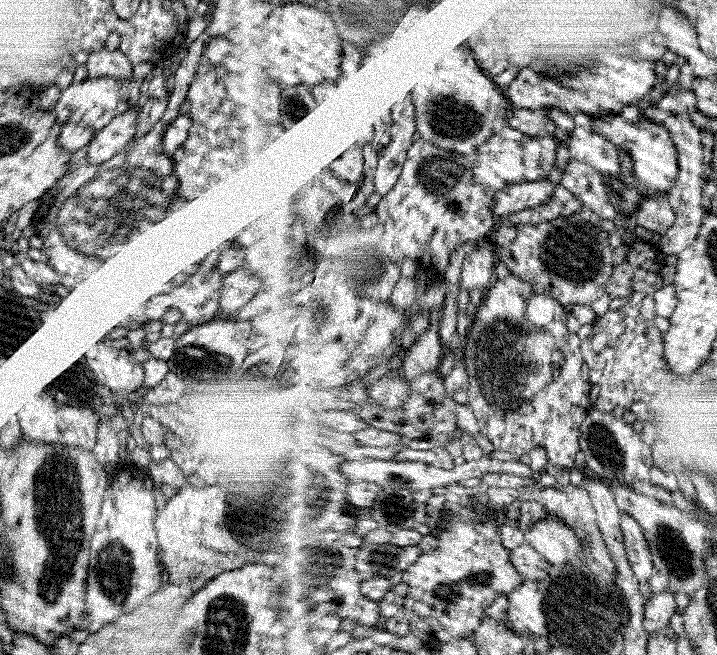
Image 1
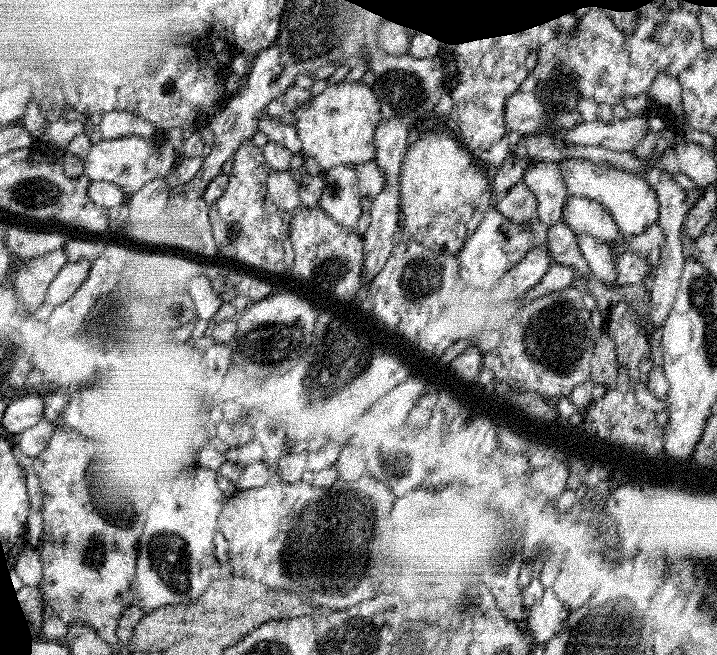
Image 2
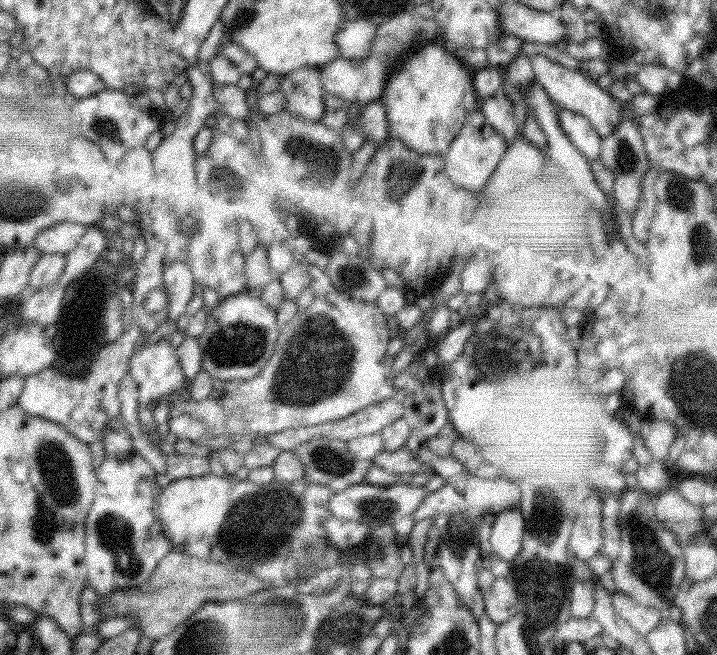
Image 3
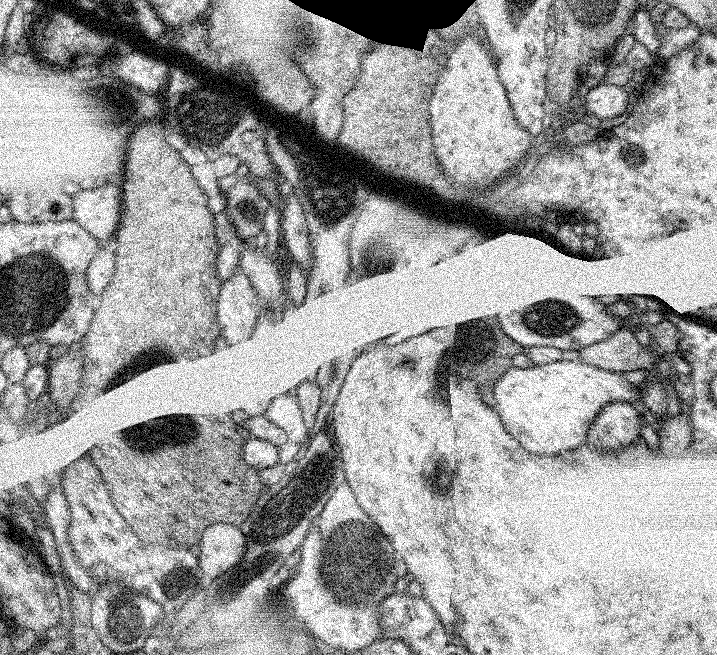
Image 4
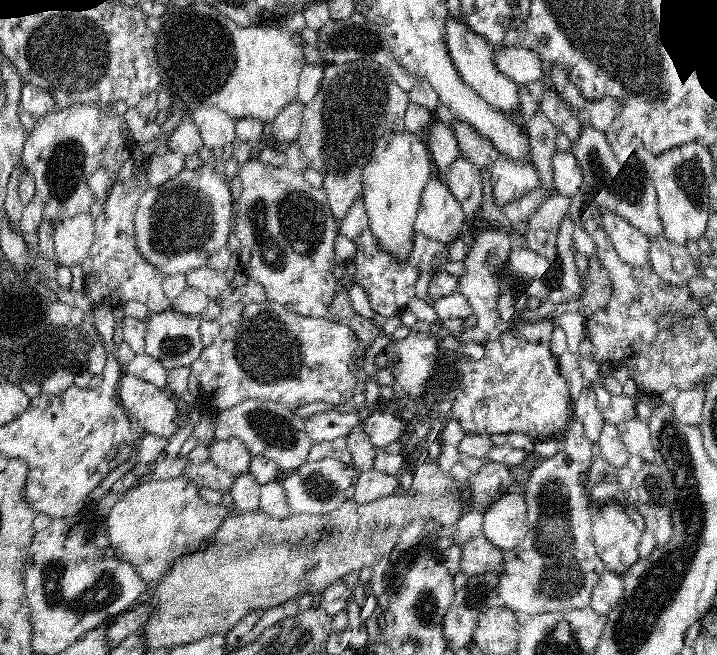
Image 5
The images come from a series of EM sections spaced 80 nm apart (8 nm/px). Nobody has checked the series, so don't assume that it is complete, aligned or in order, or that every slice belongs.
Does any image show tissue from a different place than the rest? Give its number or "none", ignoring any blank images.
4

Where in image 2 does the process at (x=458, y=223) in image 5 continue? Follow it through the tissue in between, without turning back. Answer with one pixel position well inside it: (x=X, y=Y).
(x=488, y=255)

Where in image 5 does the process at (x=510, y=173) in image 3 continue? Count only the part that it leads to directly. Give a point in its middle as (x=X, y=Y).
(x=510, y=181)

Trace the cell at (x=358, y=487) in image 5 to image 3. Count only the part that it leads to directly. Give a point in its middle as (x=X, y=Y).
(x=449, y=499)

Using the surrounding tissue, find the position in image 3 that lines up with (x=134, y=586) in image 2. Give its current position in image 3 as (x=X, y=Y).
(x=87, y=562)

